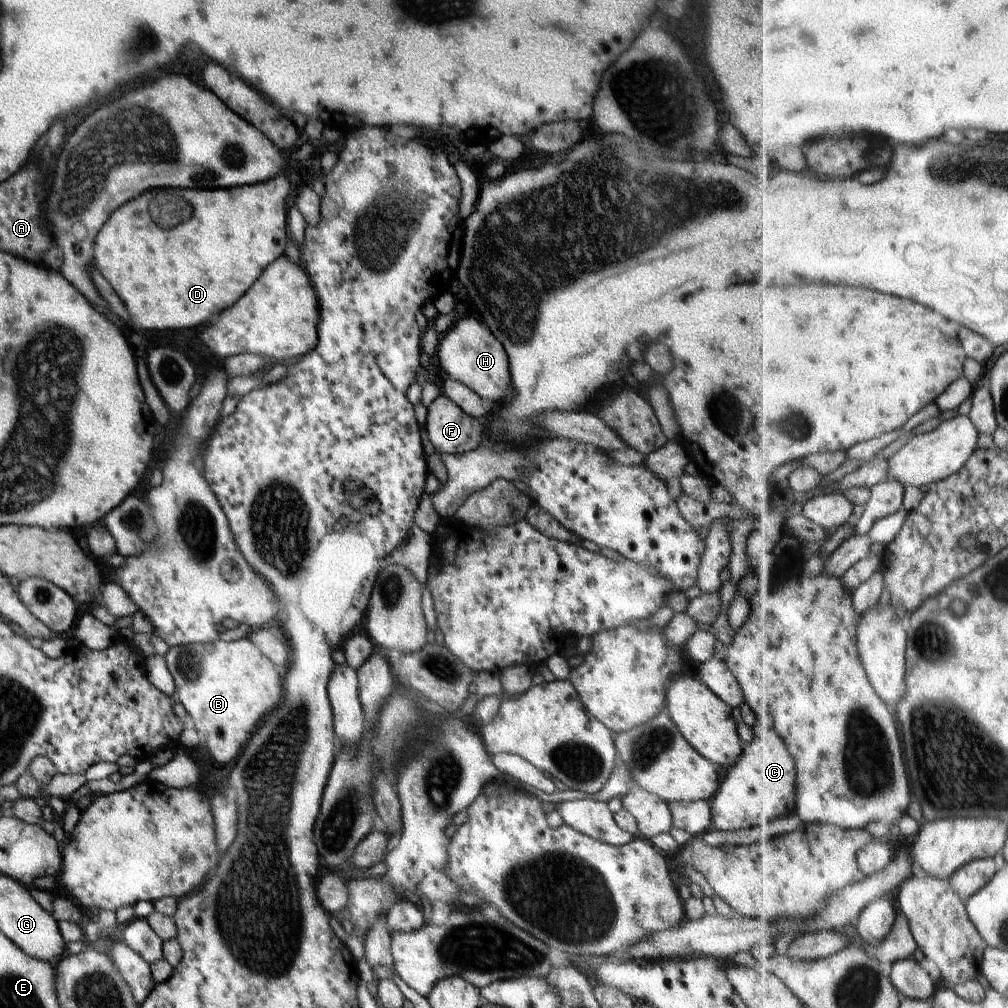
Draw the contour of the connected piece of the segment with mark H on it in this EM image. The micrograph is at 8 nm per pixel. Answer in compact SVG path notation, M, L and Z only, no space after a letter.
M474 318L456 321L445 334L439 336L434 358L443 376L460 381L488 402L498 402L511 390L510 365L502 343L488 330L483 322Z

